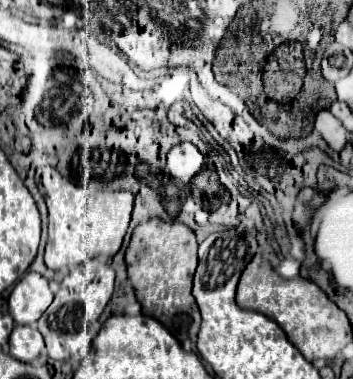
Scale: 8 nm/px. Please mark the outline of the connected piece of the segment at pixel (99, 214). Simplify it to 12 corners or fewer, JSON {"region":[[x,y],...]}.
{"region":[[52,166],[48,206],[50,270],[114,256],[132,192],[92,192]]}

